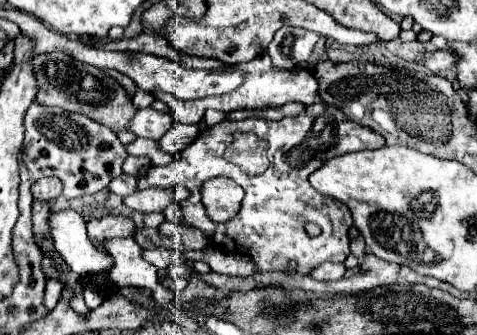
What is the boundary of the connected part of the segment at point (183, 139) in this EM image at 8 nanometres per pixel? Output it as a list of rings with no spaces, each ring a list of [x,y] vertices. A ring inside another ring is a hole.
[[[175,122],[171,130],[167,130],[167,134],[159,140],[161,150],[169,152],[169,154],[179,154],[179,150],[183,150],[187,144],[191,144],[199,134],[199,124],[181,124]]]

